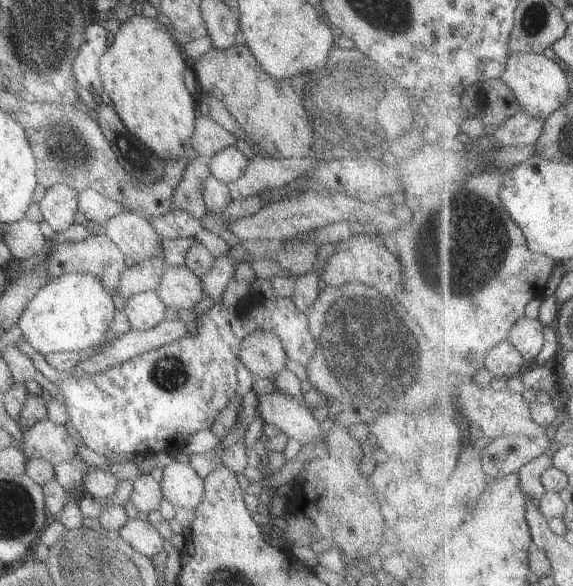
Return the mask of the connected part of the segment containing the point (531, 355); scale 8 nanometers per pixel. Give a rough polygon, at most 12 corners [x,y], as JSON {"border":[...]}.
{"border":[[523,318],[510,333],[528,366],[543,350],[544,323]]}

